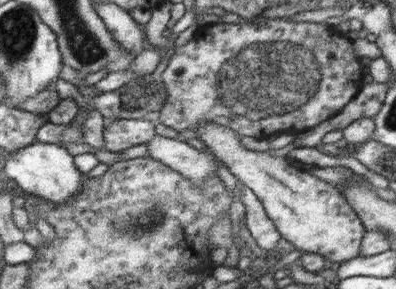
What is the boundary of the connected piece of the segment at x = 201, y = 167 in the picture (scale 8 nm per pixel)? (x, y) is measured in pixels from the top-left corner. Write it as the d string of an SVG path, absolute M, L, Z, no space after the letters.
M156 134L146 142L146 156L159 160L175 171L185 175L195 185L203 185L205 177L211 173L217 173L219 166L223 164L214 155L207 154L192 148L186 142L165 138Z

